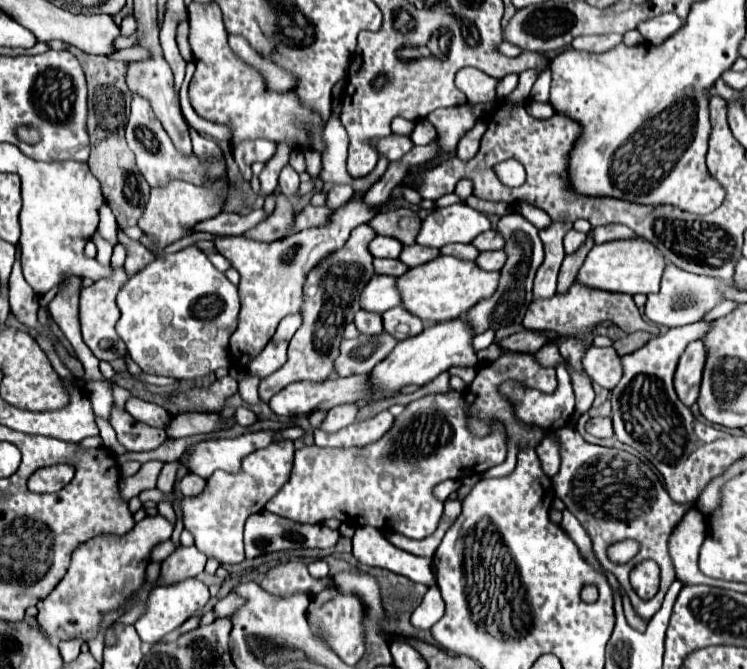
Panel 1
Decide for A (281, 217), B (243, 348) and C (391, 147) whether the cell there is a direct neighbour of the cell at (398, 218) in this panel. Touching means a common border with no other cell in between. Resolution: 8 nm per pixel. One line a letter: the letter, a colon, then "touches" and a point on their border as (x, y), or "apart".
A: apart
B: touches (375, 215)
C: apart

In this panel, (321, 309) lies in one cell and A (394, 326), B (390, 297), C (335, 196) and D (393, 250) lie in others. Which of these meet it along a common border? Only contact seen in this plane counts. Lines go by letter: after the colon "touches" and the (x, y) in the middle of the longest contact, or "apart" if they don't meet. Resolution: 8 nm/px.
A: apart
B: touches (362, 290)
C: apart
D: touches (368, 248)

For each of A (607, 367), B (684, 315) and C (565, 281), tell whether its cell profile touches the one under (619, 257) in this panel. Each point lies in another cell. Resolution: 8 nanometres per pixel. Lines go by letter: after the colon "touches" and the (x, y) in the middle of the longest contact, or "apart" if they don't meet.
A: apart
B: touches (659, 281)
C: touches (582, 262)

